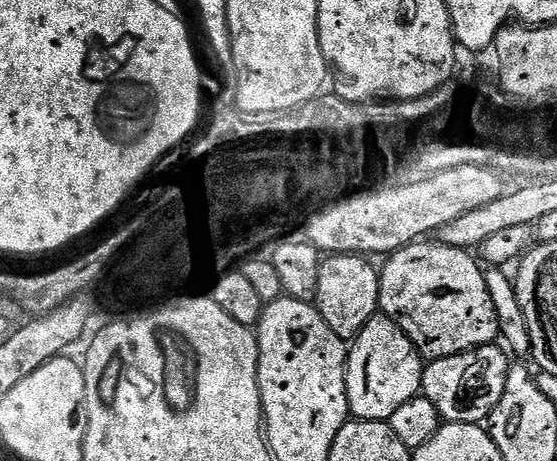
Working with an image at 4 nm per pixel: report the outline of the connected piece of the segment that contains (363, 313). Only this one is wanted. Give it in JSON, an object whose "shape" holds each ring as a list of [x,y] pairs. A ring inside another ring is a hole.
{"shape":[[[333,254],[321,262],[315,307],[323,322],[346,342],[356,340],[363,326],[367,326],[379,312],[381,277],[378,269],[373,269],[368,262],[361,254]]]}

